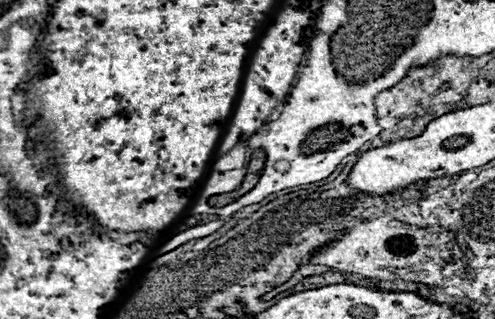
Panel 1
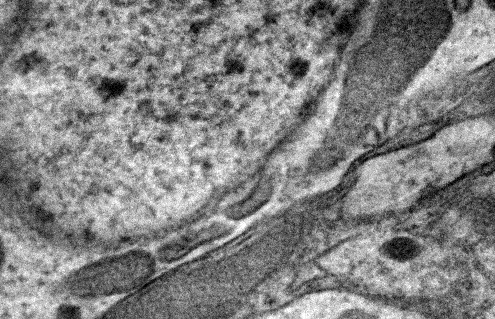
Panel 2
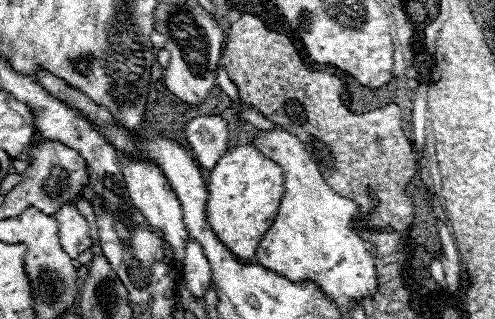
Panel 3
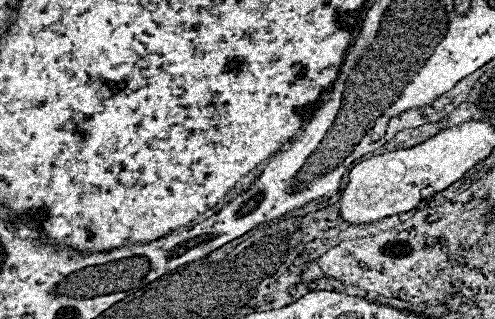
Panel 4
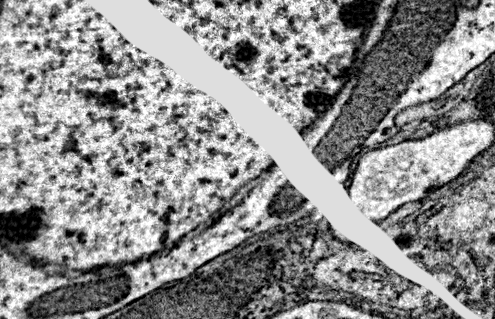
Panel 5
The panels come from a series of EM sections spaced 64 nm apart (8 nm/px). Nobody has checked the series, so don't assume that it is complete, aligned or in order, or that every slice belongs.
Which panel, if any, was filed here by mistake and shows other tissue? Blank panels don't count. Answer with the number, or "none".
3

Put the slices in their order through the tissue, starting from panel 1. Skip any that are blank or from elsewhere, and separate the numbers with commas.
1, 2, 4, 5

